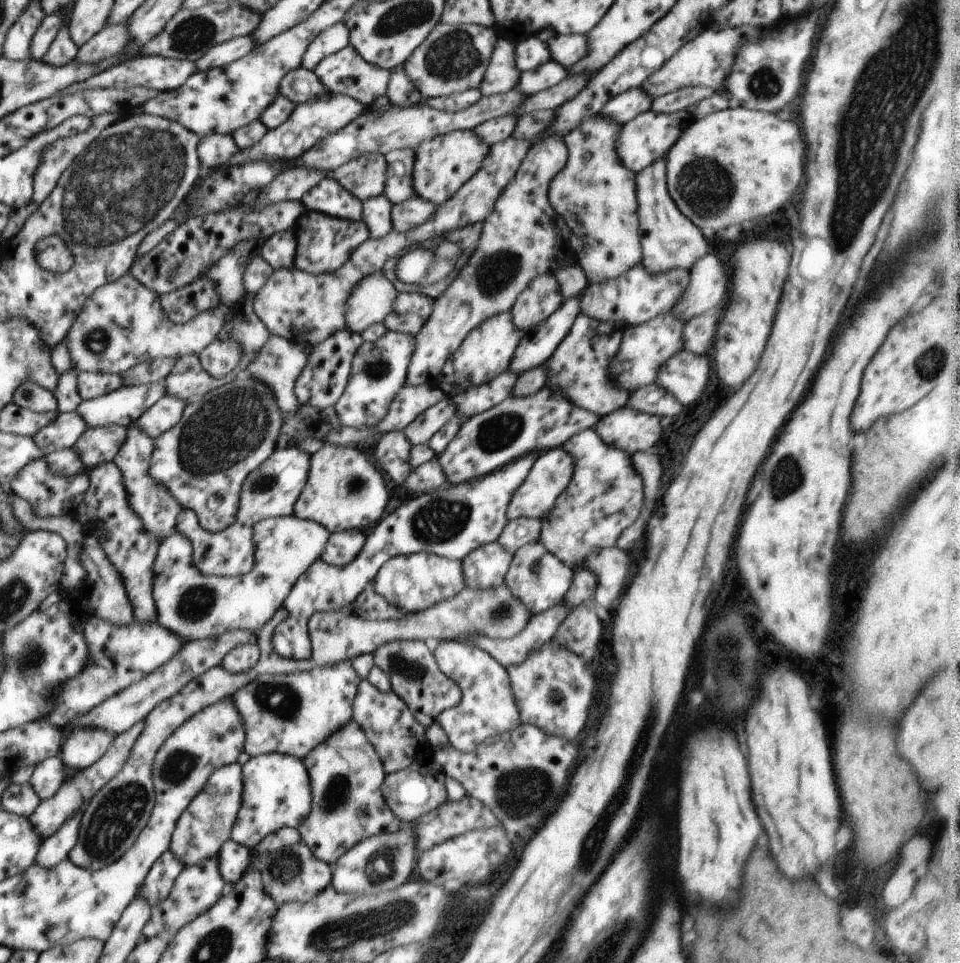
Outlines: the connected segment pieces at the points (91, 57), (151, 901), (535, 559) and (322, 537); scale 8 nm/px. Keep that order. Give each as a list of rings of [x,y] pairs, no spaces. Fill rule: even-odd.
[[[127,21],[106,25],[79,47],[76,59],[81,63],[99,63],[109,56],[117,55],[130,39]]]
[[[169,853],[160,856],[140,886],[139,896],[143,897],[151,907],[155,907],[156,902],[159,903],[170,894],[173,882],[184,866],[186,865],[181,860]]]
[[[538,540],[523,546],[513,554],[504,584],[524,608],[527,608],[532,615],[539,615],[562,602],[575,573]]]
[[[293,514],[262,519],[253,526],[253,541],[255,542],[255,563],[250,574],[246,576],[234,576],[234,578],[218,578],[216,575],[205,575],[194,564],[193,546],[186,535],[174,534],[160,541],[156,557],[153,562],[153,588],[154,602],[158,608],[158,624],[166,628],[168,632],[176,634],[182,640],[200,640],[202,638],[214,638],[228,632],[228,630],[244,630],[244,628],[262,628],[270,616],[276,614],[278,608],[282,608],[282,602],[290,594],[296,580],[310,568],[310,564],[320,558],[322,550],[328,542],[330,532],[324,526],[316,522],[299,519]]]

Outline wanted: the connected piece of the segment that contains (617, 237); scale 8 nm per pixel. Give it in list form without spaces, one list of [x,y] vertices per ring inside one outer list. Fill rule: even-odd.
[[[598,114],[570,131],[563,140],[569,152],[566,166],[551,180],[547,192],[552,208],[570,230],[582,232],[584,248],[576,256],[592,282],[614,278],[642,258],[634,196],[636,173],[622,165],[614,152],[621,126]]]

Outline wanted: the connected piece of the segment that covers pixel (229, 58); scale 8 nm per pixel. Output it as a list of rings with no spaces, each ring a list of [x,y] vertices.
[[[251,34],[244,37],[236,37],[216,45],[204,53],[202,58],[195,61],[196,72],[204,72],[232,64],[239,58],[246,56],[255,46],[256,44]]]

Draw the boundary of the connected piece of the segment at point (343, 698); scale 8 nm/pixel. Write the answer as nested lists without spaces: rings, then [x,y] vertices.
[[[344,661],[332,668],[314,668],[310,672],[294,672],[294,674],[262,674],[257,676],[254,682],[244,685],[238,692],[234,692],[230,698],[242,718],[244,730],[246,730],[246,754],[248,756],[260,756],[266,752],[280,752],[290,754],[300,760],[304,759],[317,744],[326,740],[330,732],[336,732],[344,723],[353,716],[353,700],[358,686],[358,678],[354,674],[351,661]]]

